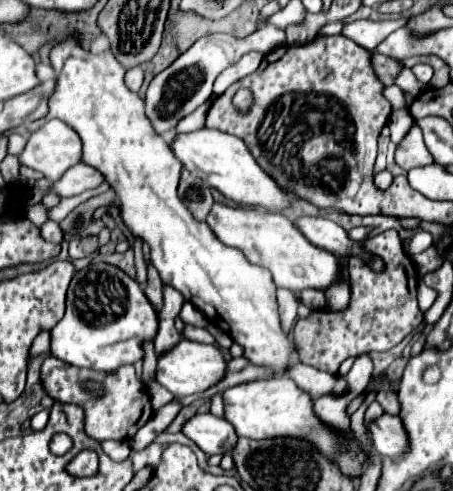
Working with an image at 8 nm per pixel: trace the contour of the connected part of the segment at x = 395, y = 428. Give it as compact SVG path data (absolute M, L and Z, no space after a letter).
M382 415L370 425L374 449L382 457L402 457L408 451L408 433L404 433L404 423L400 417Z

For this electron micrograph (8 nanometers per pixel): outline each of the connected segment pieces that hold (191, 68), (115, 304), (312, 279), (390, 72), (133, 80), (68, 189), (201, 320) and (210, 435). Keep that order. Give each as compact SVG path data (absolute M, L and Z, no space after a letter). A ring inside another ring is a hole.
M266 25L262 29L256 29L248 37L232 37L224 33L214 33L198 39L188 51L184 51L172 65L168 65L164 71L160 71L148 85L146 91L146 117L152 121L152 127L158 135L164 135L172 131L178 121L192 111L196 111L202 103L206 103L212 95L214 79L230 65L238 63L242 55L250 51L258 51L262 55L274 51L276 47L282 47L286 43L284 29Z
M92 263L80 269L66 297L66 315L52 327L50 353L70 365L114 373L124 365L144 359L144 341L154 341L158 313L140 285L108 263Z
M214 203L206 223L212 227L216 237L226 245L238 247L252 265L260 265L272 273L274 285L290 289L292 293L302 289L326 291L336 285L342 275L342 263L338 255L312 245L296 225L282 213L270 213L260 209L226 207Z
M372 53L372 65L384 85L394 85L396 73L400 73L400 69L404 69L404 65L400 61L386 57L386 55L380 55L380 53Z
M134 67L134 69L128 69L128 71L126 71L126 85L128 85L132 91L138 91L138 89L142 87L142 79L144 79L142 67Z
M78 163L74 167L70 167L64 177L60 181L54 183L54 193L58 193L60 197L72 197L78 195L82 191L88 189L96 189L100 187L104 181L104 177L100 177L100 173L96 173L96 169L92 169L90 165Z
M184 303L184 307L182 307L182 311L180 311L180 317L182 317L182 321L184 323L190 323L190 325L194 325L194 327L208 327L208 319L204 317L204 313L200 313L192 303Z
M196 413L184 425L182 431L206 455L224 455L238 441L232 425L228 425L228 421L224 421L220 417L214 417L212 413Z

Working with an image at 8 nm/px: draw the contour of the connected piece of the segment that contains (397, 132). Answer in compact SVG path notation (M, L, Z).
M396 111L396 113L392 113L390 115L390 121L388 121L392 143L400 145L402 139L408 135L408 131L410 131L412 125L414 125L414 119L410 117L408 111Z

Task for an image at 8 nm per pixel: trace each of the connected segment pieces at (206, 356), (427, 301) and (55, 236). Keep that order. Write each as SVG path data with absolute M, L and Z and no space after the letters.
M182 339L174 349L170 349L166 355L158 359L156 381L164 385L174 397L188 397L188 395L204 393L216 383L220 383L220 379L224 379L226 375L226 365L228 361L216 345L204 345L204 343Z
M418 281L418 305L422 311L426 311L436 299L436 291L430 289L424 281Z
M48 221L40 227L42 231L42 237L46 237L48 241L56 241L56 243L62 243L64 241L64 233L60 233L60 225L54 223L54 221Z

